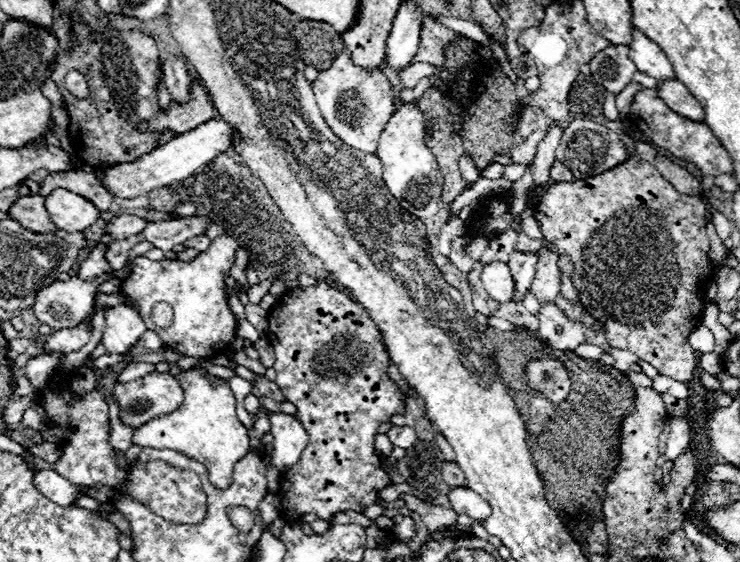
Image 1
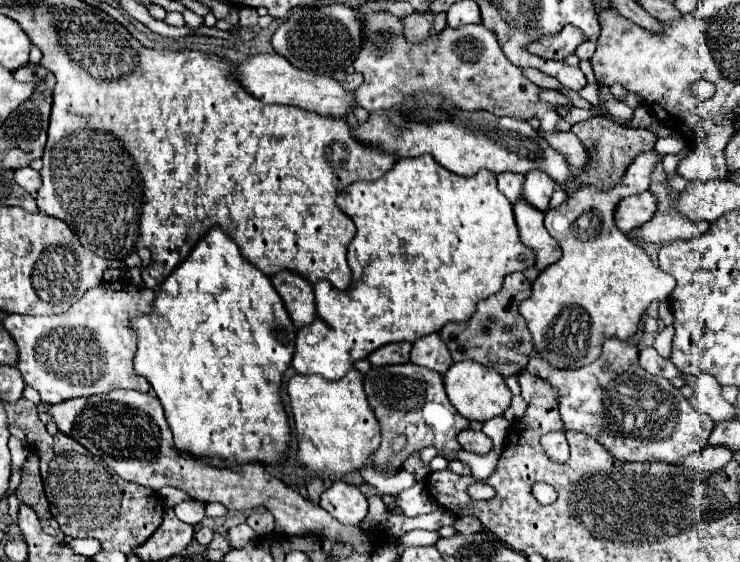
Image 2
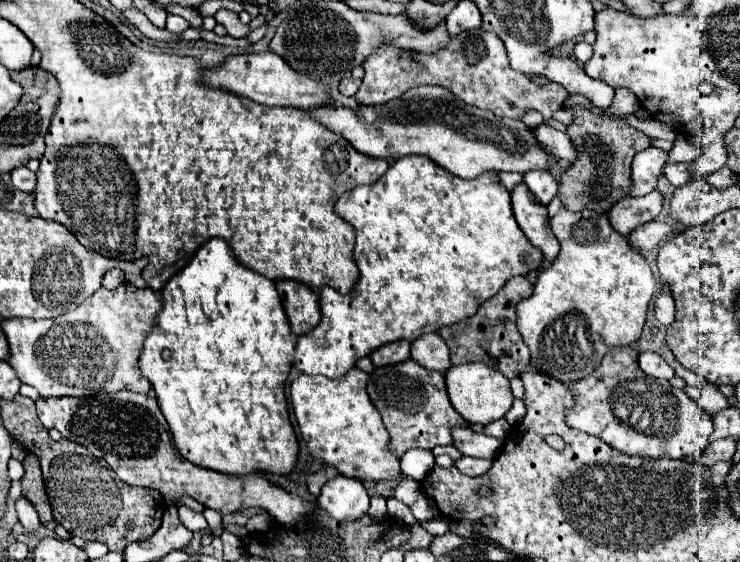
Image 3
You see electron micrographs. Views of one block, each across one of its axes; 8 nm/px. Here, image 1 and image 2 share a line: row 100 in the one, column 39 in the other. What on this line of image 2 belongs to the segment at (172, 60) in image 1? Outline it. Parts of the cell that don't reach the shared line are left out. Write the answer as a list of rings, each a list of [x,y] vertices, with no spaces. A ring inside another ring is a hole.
[[[26,166],[26,168],[20,168],[20,170],[16,170],[14,172],[14,180],[16,180],[16,184],[20,184],[26,192],[30,192],[32,196],[38,192],[38,188],[40,188],[40,174],[36,172],[36,170],[32,170],[30,166]]]

